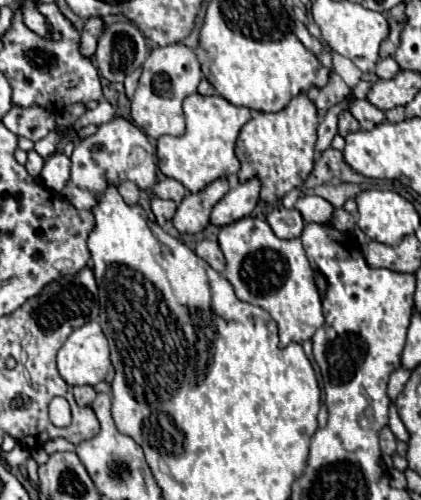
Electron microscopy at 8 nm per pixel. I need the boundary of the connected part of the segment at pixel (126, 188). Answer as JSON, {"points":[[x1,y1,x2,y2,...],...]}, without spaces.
{"points":[[124,181,124,183,118,187,118,193,122,195,122,199,124,199,128,205,136,205,136,203,138,203,138,193,140,193,140,189,138,189,134,183]]}

